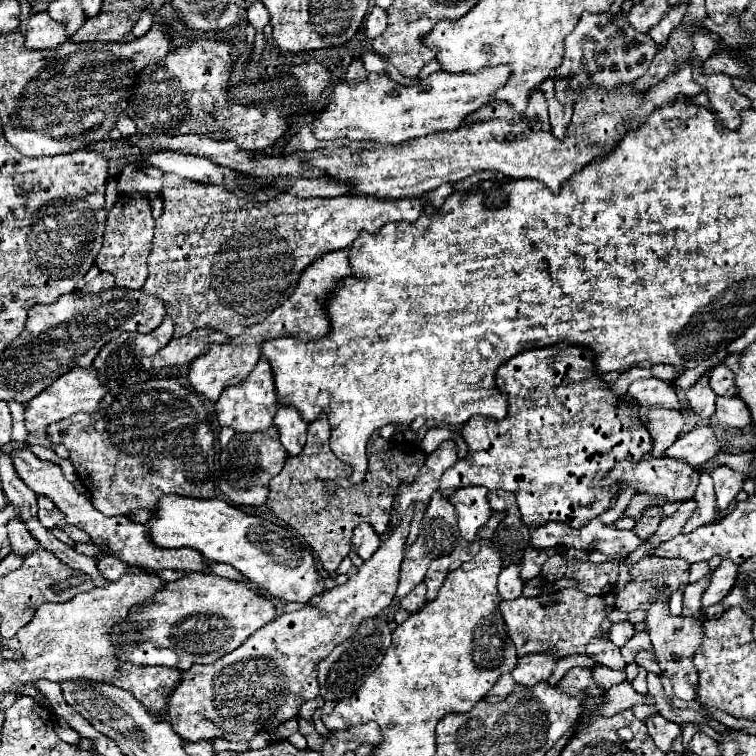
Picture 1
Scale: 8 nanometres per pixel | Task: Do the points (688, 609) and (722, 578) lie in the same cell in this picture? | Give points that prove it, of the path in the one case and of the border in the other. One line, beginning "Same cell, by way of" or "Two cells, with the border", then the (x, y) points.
Two cells, with the border (706, 608), (702, 604), (702, 594), (706, 591), (706, 588), (709, 586), (710, 578), (712, 578), (712, 572)

